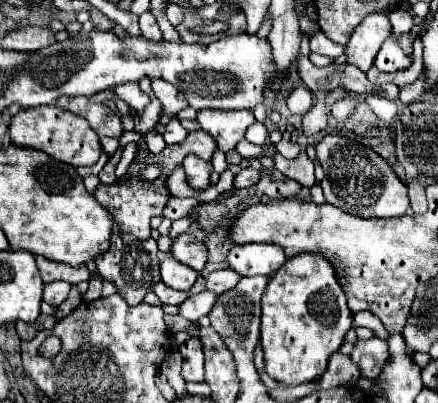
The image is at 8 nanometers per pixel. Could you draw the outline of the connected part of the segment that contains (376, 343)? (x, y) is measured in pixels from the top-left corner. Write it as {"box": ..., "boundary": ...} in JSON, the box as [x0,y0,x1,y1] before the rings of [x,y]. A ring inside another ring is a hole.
{"box":[352,337,390,379],"boundary":[[[372,337],[368,341],[356,341],[356,347],[352,351],[352,359],[360,367],[362,375],[364,375],[364,367],[370,367],[366,369],[366,375],[370,379],[376,379],[382,373],[382,367],[386,365],[388,357],[390,357],[388,343],[378,337]]]}

